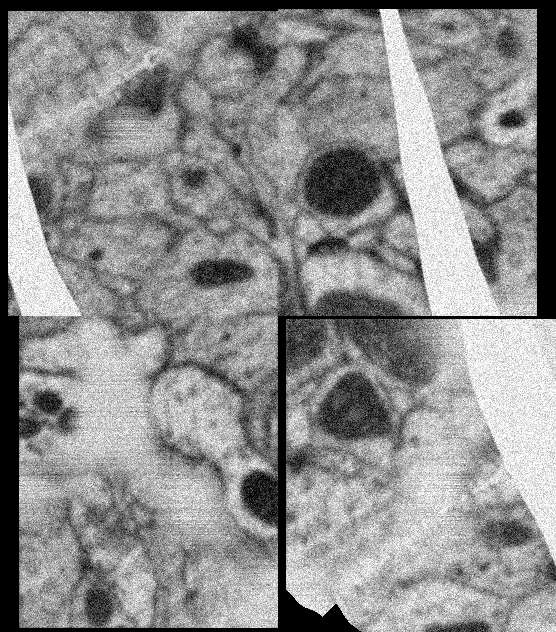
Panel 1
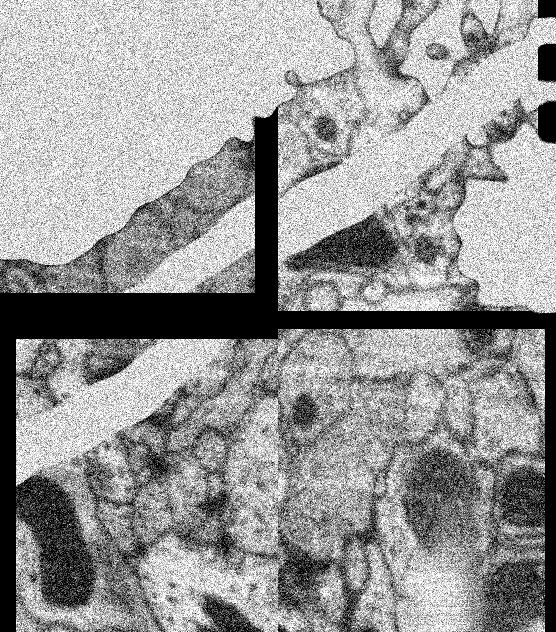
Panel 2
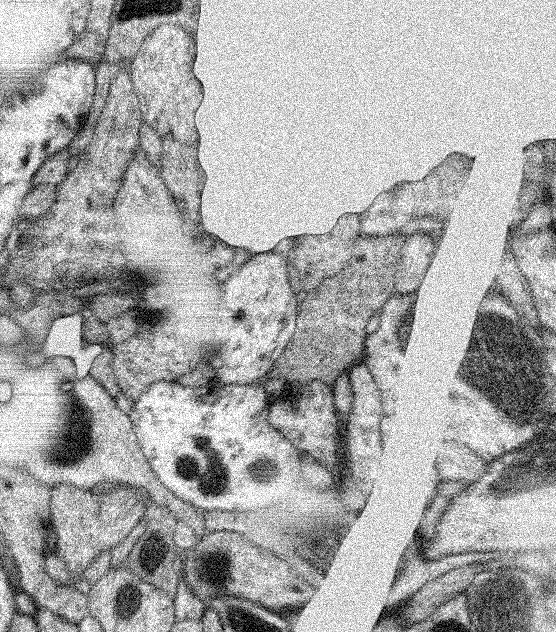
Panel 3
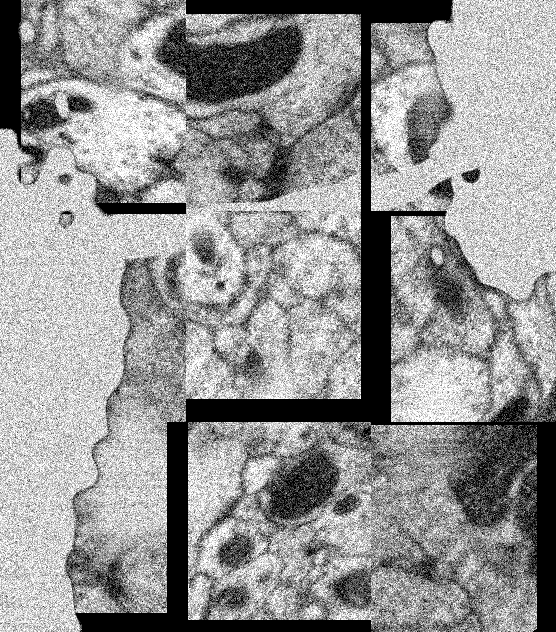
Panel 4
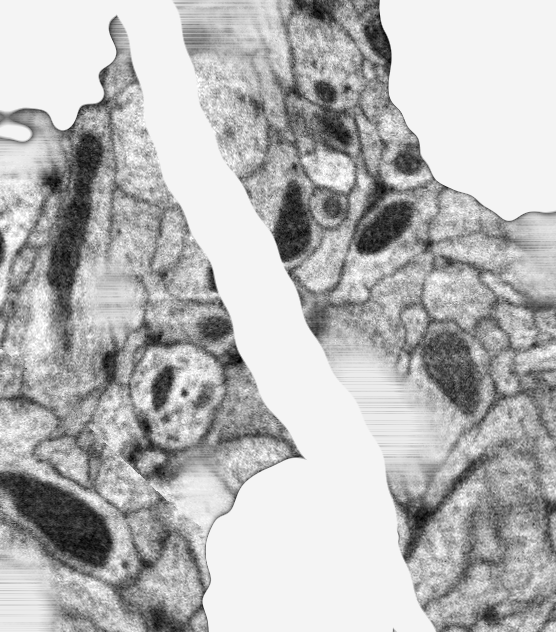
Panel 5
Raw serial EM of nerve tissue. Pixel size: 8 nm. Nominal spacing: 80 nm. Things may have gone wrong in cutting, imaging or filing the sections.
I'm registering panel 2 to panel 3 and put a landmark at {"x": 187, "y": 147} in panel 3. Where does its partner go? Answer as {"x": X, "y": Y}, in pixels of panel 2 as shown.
{"x": 211, "y": 217}

